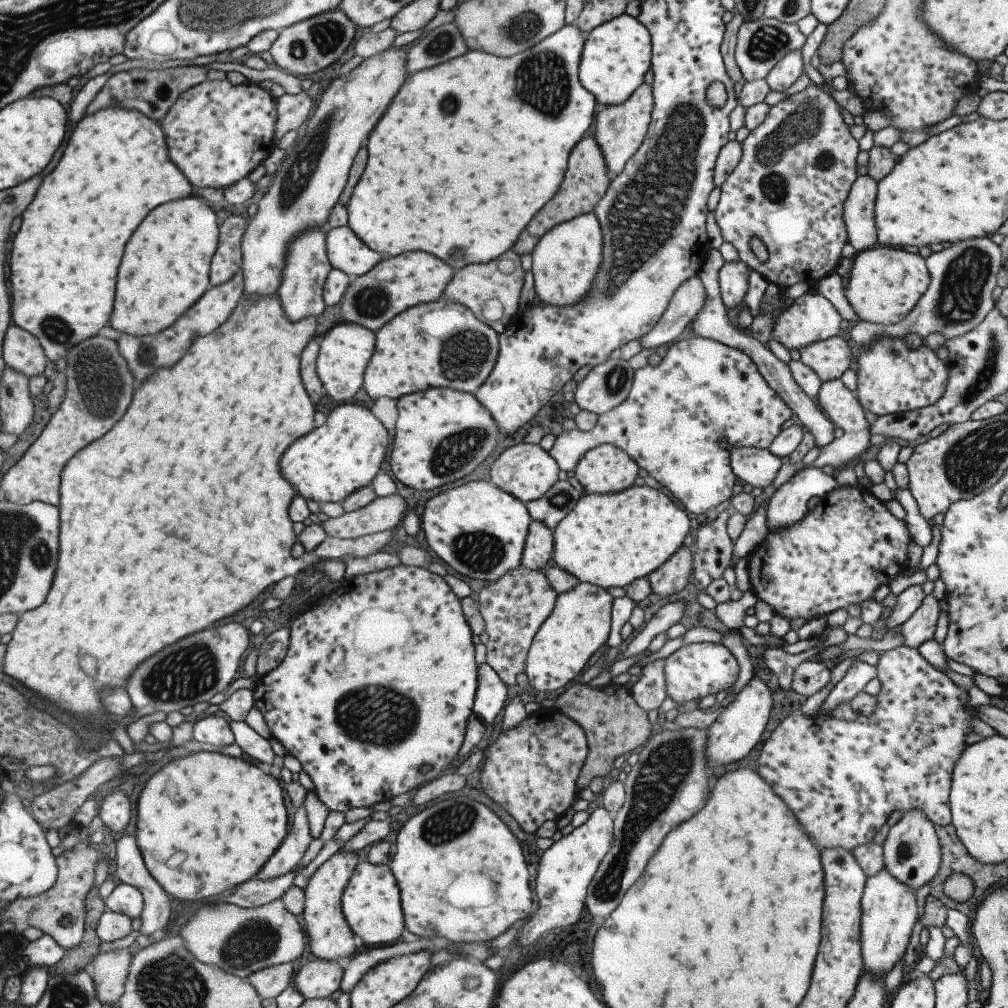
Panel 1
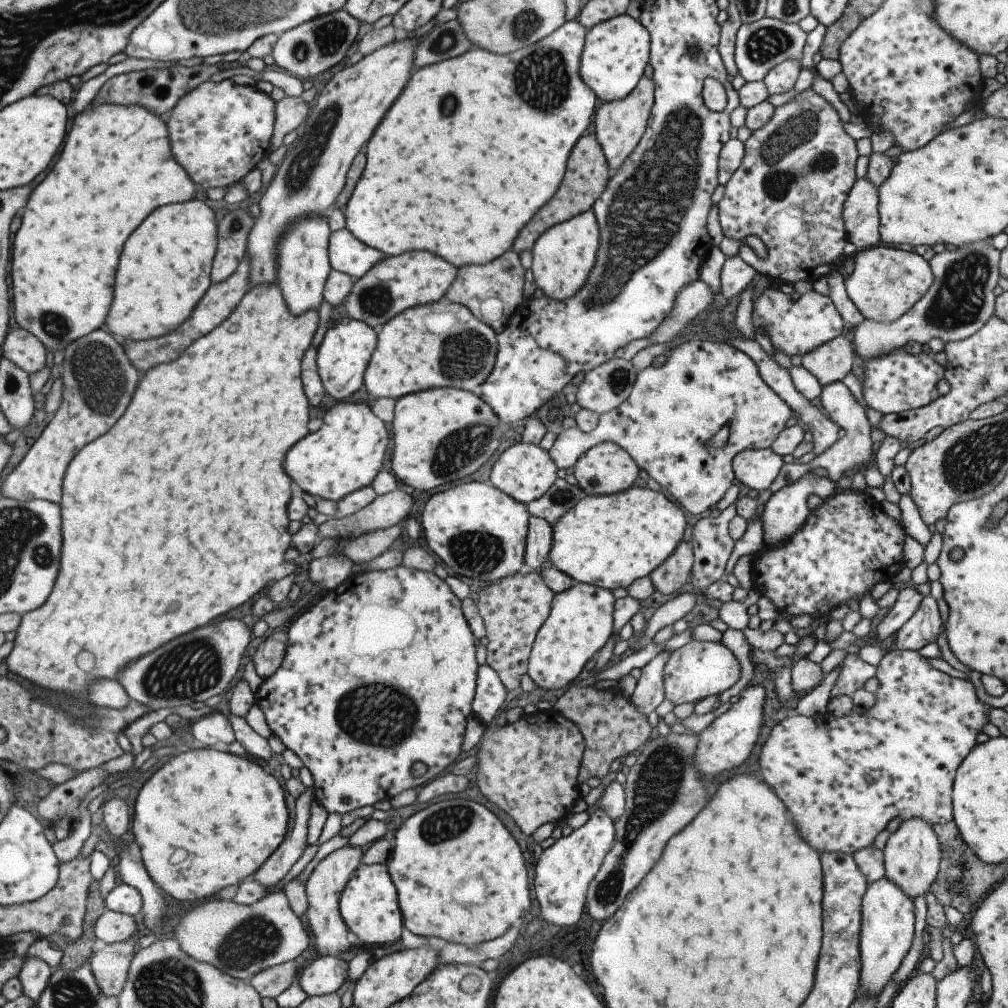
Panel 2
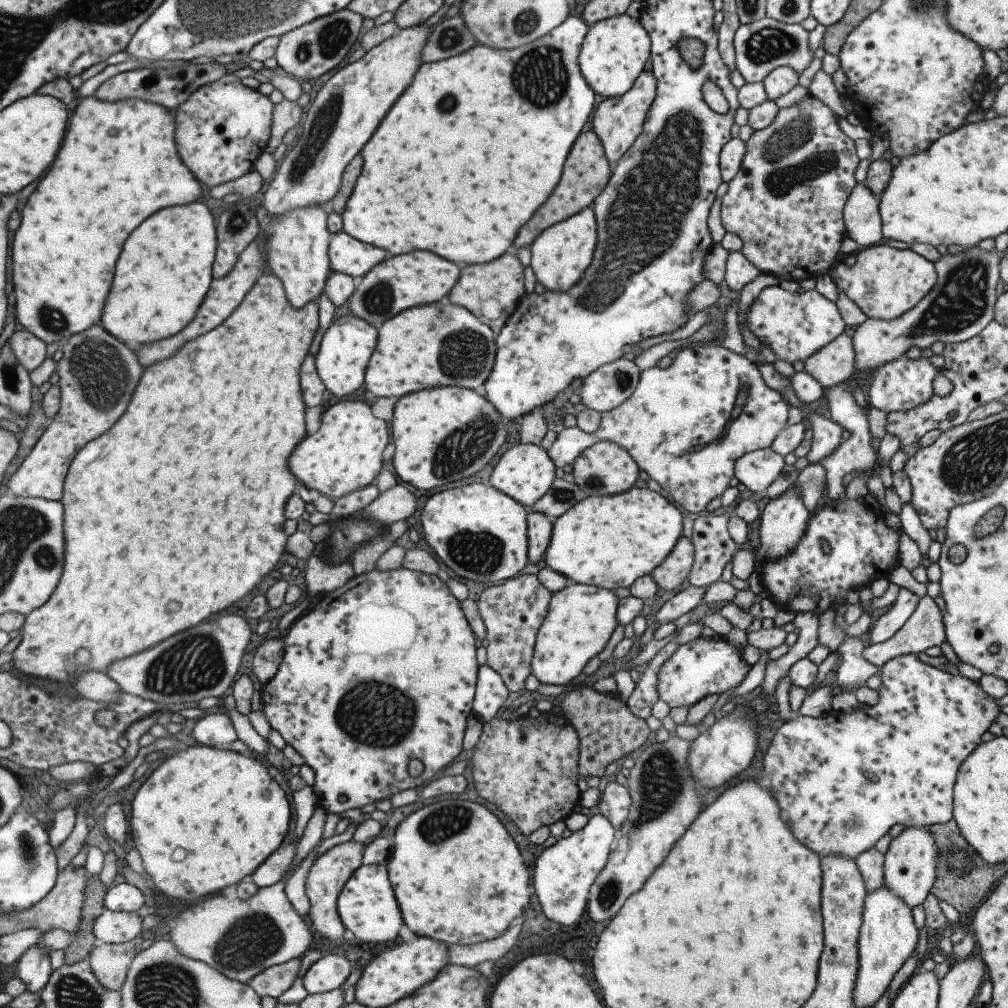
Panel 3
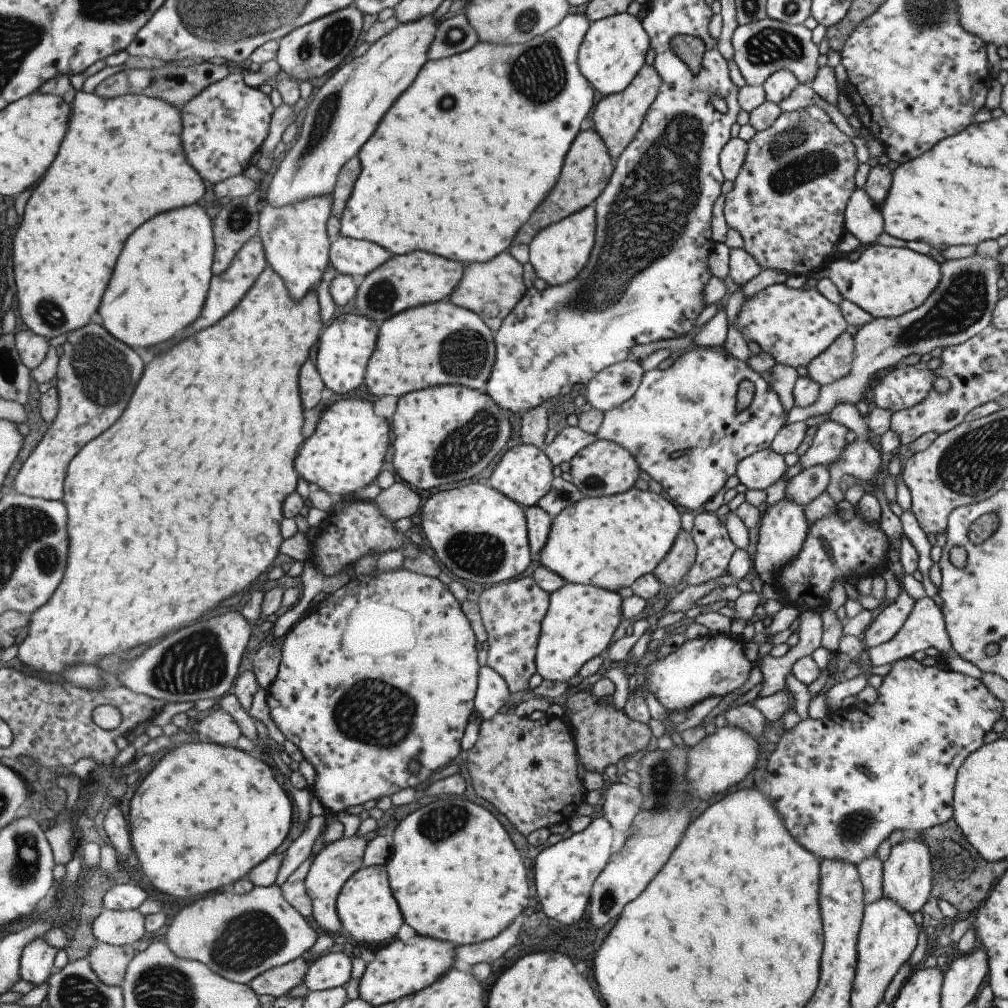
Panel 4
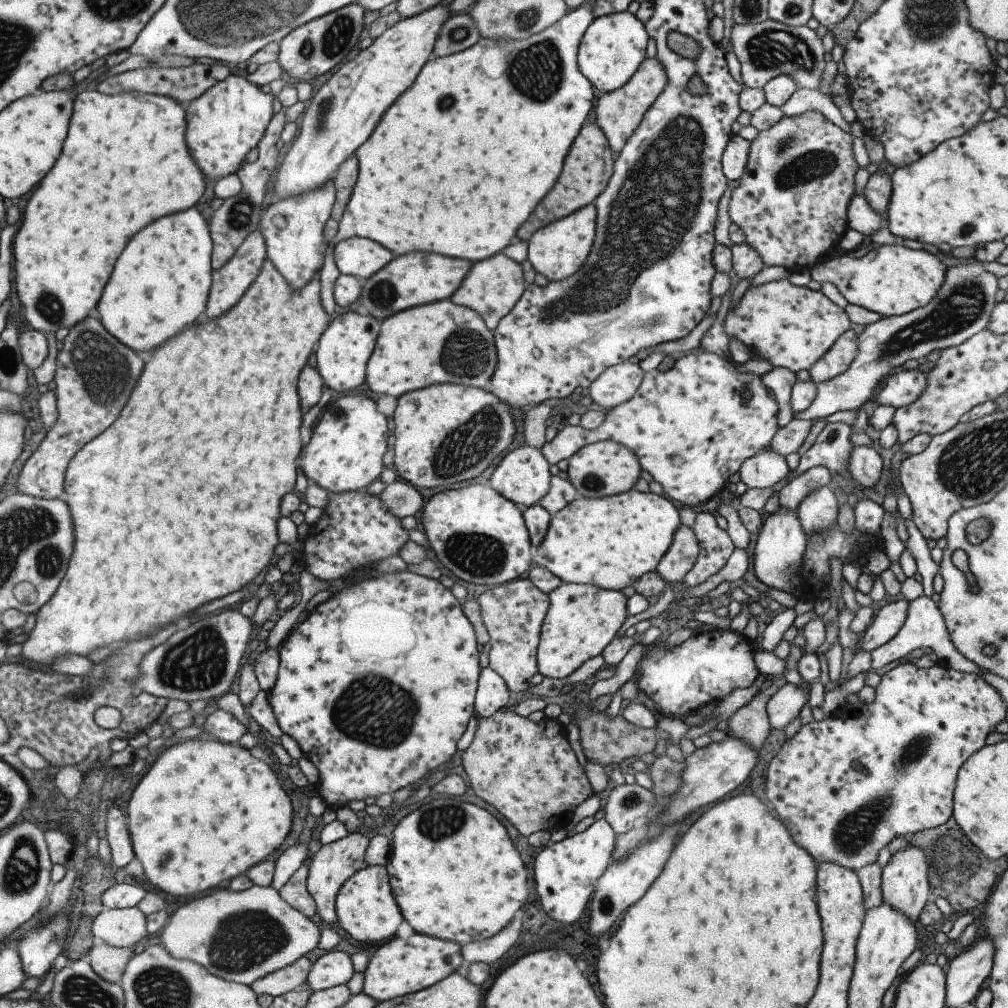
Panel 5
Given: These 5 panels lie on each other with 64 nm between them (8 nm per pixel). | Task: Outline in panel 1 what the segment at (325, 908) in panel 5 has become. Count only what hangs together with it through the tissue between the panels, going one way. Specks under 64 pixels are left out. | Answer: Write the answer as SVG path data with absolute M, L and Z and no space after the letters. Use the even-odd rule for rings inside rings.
M337 851L321 864L304 888L303 924L308 938L309 952L317 959L346 963L346 956L354 950L355 935L347 926L340 907L340 896L353 869L357 866L357 853Z

